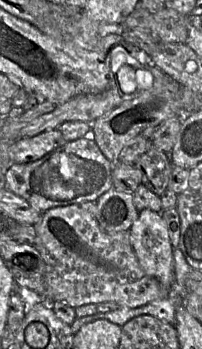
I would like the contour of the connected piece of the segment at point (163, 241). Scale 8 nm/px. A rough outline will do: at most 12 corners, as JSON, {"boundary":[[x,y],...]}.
{"boundary":[[139,211],[130,238],[142,269],[169,295],[173,247],[161,212]]}

